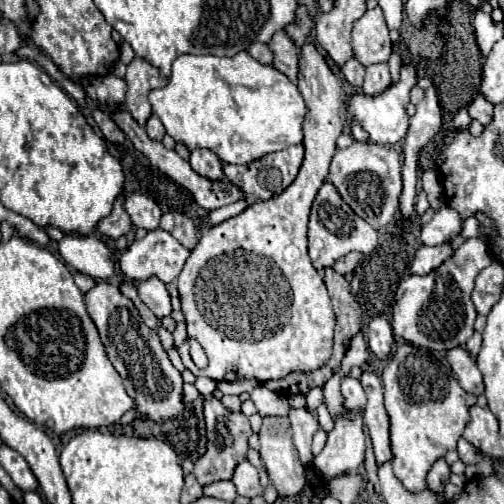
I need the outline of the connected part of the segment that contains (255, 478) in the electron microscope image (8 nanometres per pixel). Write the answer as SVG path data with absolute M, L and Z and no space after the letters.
M243 460L243 462L237 464L235 474L233 474L231 480L233 480L239 496L253 498L253 496L259 496L263 492L261 484L259 484L259 472L249 460Z

